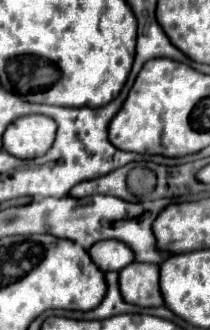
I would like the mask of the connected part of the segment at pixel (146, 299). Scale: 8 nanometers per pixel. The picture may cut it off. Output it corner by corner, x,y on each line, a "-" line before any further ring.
132,262
120,270
120,294
128,304
140,308
162,306
162,294
158,286
158,266

